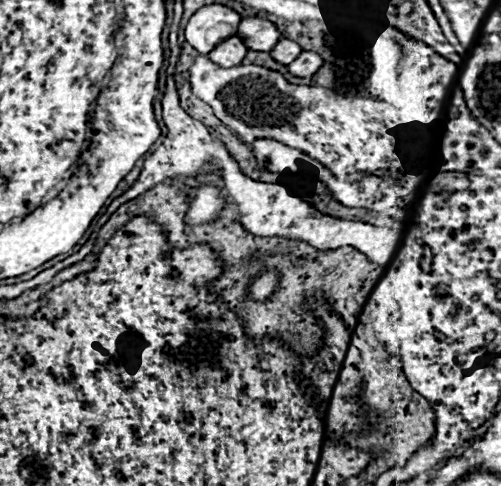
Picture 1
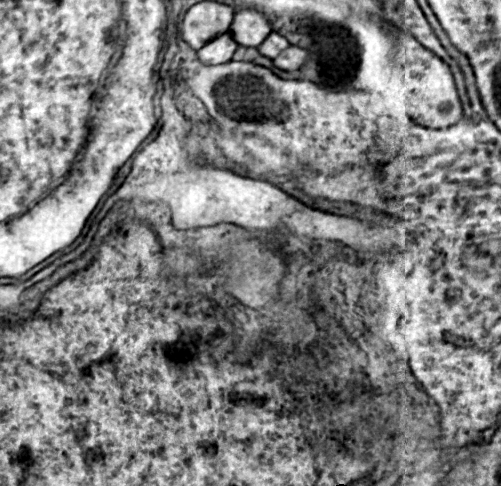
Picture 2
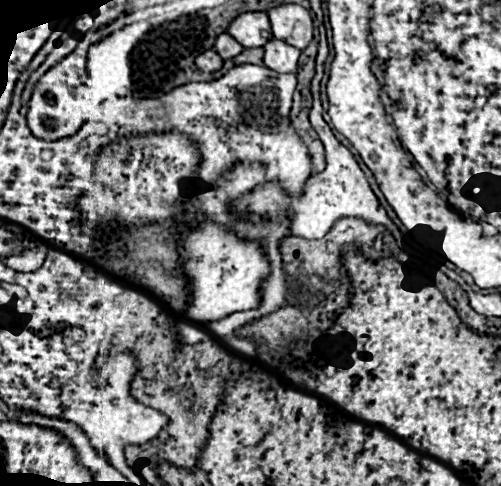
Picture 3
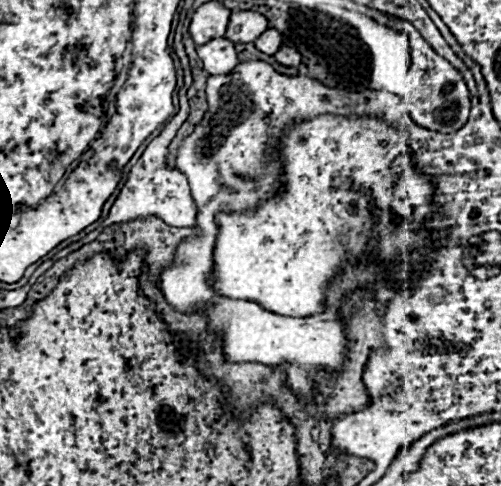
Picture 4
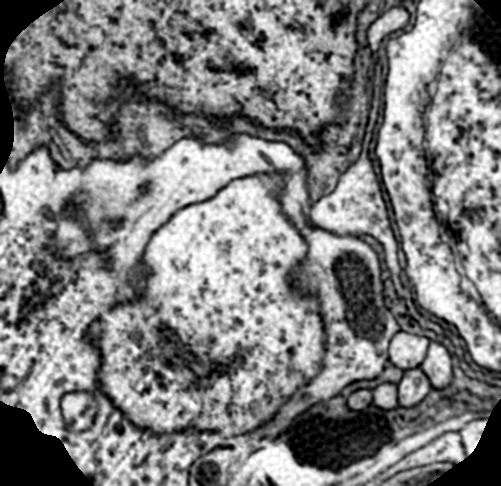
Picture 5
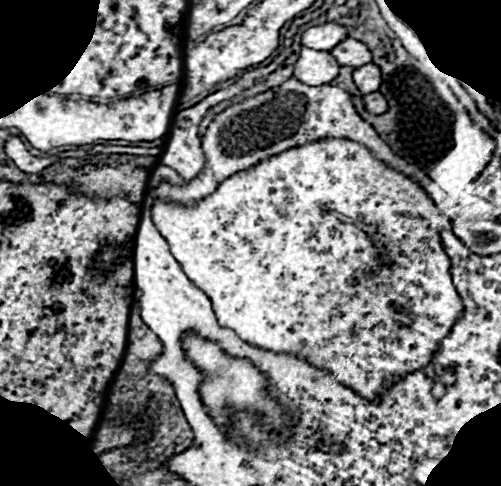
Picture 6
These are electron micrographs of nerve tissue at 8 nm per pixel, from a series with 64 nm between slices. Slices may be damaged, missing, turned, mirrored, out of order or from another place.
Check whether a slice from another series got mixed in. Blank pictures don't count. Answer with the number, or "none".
none

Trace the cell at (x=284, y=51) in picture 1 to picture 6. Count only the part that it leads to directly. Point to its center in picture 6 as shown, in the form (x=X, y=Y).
(x=368, y=79)

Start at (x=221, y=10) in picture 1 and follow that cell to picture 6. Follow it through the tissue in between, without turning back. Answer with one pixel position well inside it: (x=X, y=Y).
(x=324, y=38)

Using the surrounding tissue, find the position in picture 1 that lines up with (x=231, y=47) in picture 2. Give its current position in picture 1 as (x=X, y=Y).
(x=240, y=51)

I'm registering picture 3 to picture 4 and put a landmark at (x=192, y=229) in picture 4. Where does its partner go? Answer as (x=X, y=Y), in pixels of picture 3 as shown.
(x=302, y=239)

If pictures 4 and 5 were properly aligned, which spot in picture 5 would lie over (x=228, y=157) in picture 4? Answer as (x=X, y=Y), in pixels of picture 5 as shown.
(x=328, y=286)

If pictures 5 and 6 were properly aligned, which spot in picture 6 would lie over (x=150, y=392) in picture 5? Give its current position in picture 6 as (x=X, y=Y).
(x=409, y=311)

